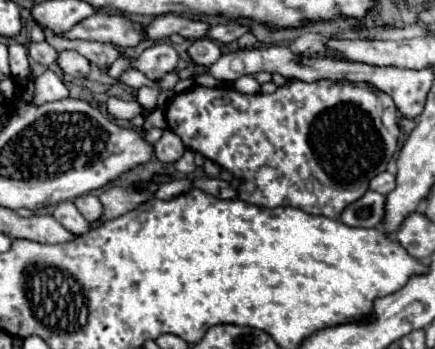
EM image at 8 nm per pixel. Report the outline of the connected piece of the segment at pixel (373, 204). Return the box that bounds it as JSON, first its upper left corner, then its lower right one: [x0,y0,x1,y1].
[339,191,385,227]

